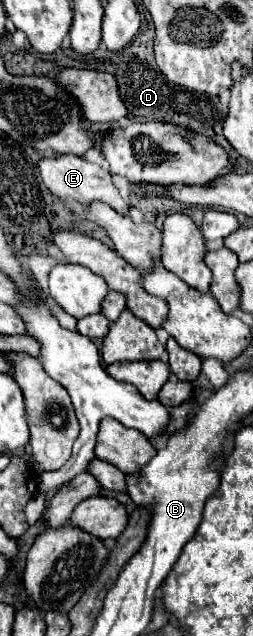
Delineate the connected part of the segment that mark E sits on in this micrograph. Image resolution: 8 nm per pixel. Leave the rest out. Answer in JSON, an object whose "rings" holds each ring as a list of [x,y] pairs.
{"rings":[[[63,154],[63,156],[55,156],[55,158],[41,158],[39,160],[39,172],[41,172],[41,178],[45,182],[45,186],[59,198],[63,200],[71,200],[71,202],[77,202],[77,204],[91,204],[93,200],[99,200],[99,202],[105,202],[109,206],[113,206],[117,212],[121,214],[129,214],[129,206],[125,204],[125,200],[121,198],[119,190],[113,186],[113,180],[111,180],[111,174],[109,170],[101,168],[99,164],[93,164],[93,162],[87,162],[85,158],[81,156],[73,156],[73,154]]]}

